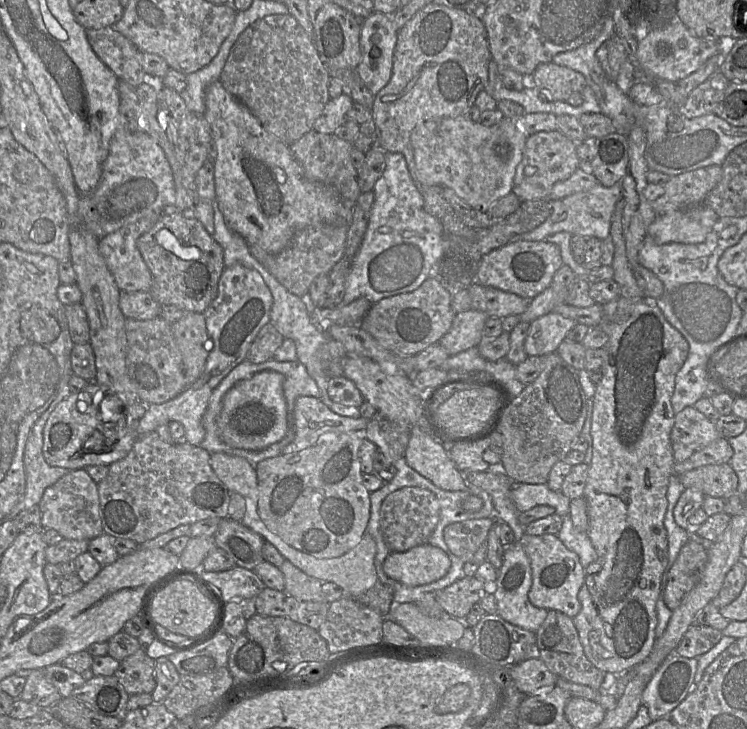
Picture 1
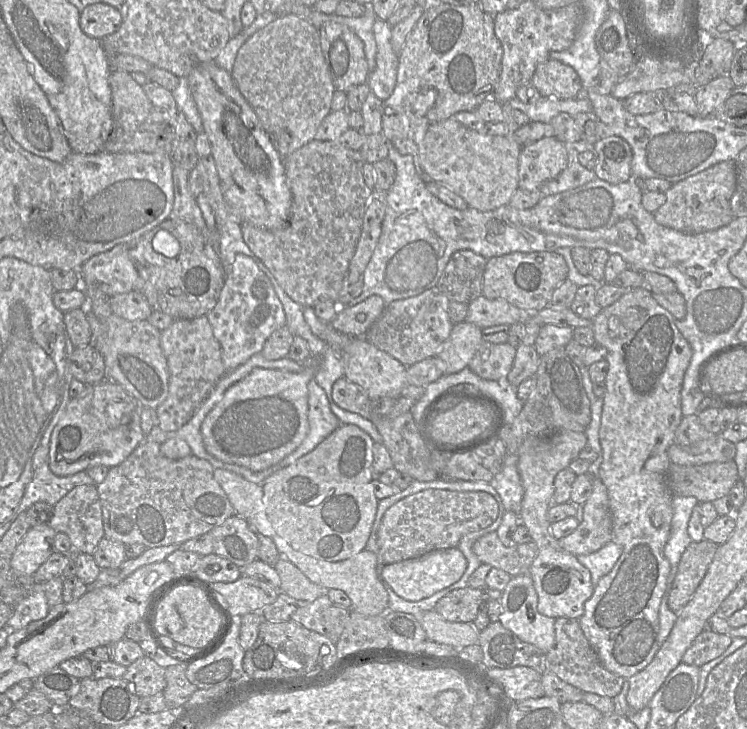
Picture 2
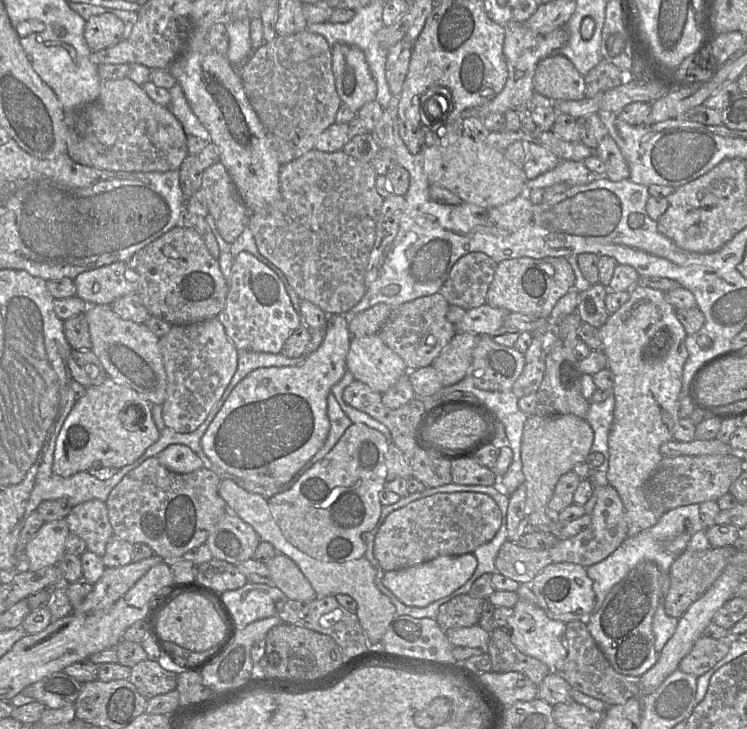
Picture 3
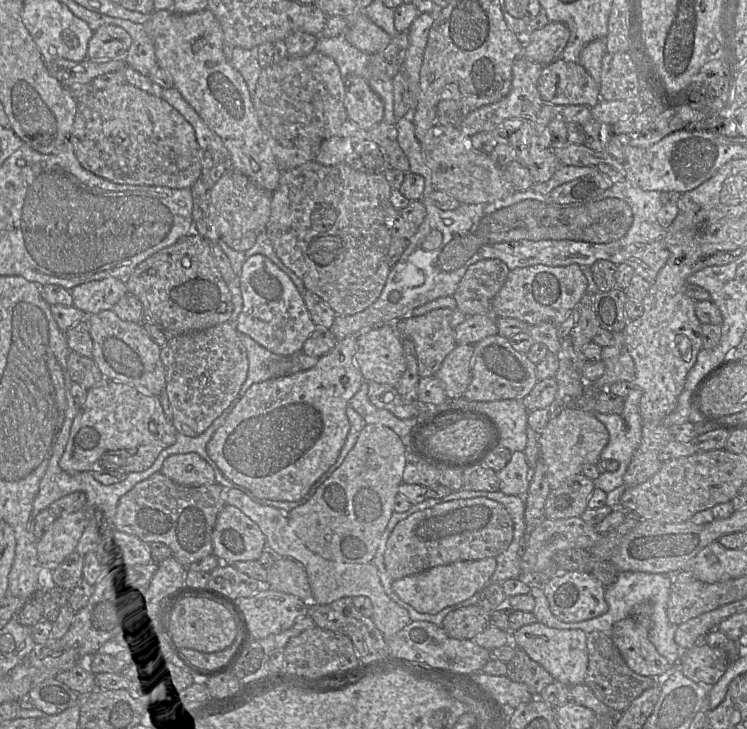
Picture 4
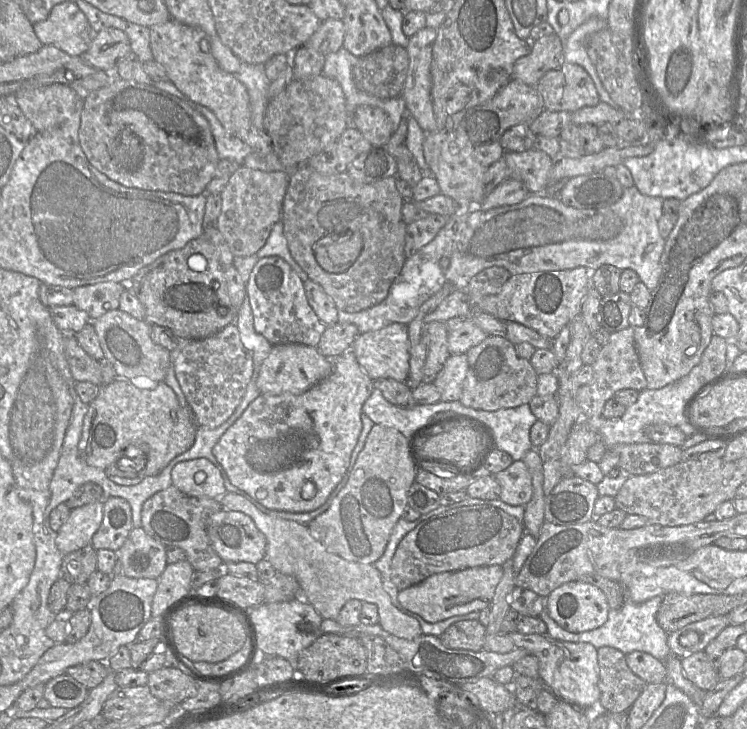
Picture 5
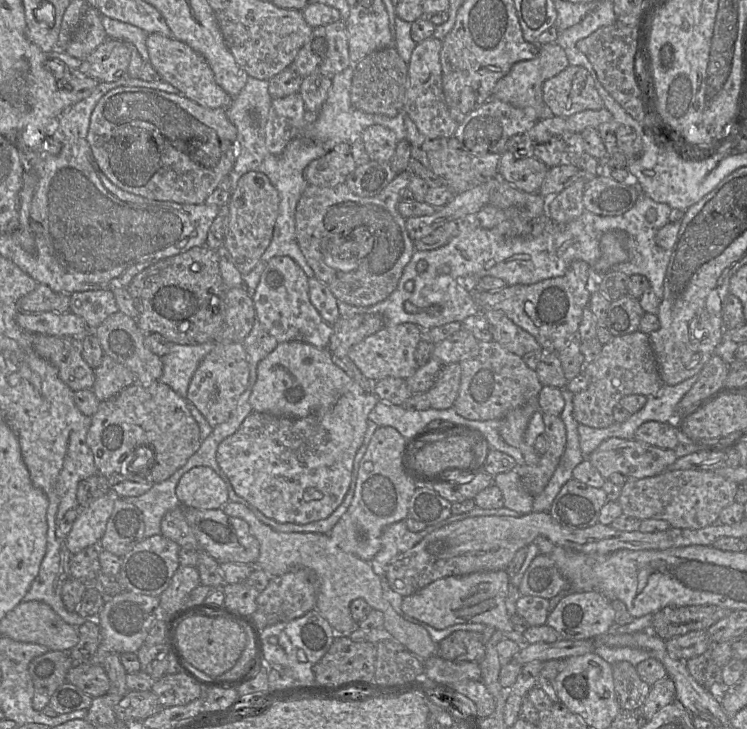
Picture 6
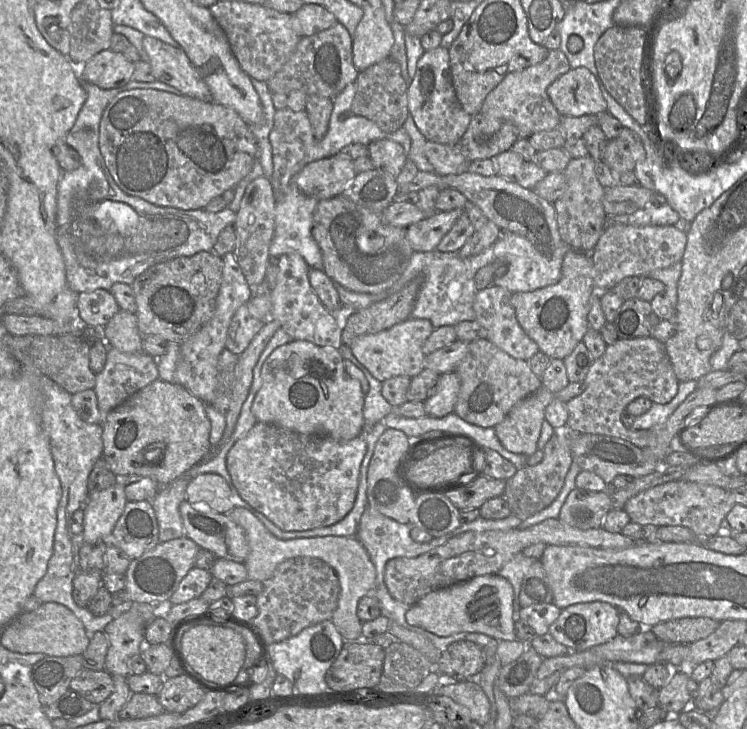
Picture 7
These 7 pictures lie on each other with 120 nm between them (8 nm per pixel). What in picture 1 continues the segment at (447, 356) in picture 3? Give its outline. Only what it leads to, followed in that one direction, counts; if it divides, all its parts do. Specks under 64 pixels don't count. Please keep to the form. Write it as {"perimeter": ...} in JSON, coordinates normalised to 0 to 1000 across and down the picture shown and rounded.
{"perimeter":[[[640,425],[609,431],[602,453],[588,466],[601,488],[639,476],[645,468],[645,453],[655,433]]]}

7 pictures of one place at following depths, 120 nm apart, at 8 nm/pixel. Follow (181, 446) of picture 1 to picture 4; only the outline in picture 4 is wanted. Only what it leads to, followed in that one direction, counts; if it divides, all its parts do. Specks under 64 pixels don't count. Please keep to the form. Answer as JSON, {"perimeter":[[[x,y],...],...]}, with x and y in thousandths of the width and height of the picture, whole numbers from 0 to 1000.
{"perimeter":[[[216,646],[185,661],[166,678],[157,693],[153,724],[183,735],[195,745],[218,745],[246,778],[282,761],[284,733],[289,712],[303,693],[293,663],[248,667],[221,653]]]}

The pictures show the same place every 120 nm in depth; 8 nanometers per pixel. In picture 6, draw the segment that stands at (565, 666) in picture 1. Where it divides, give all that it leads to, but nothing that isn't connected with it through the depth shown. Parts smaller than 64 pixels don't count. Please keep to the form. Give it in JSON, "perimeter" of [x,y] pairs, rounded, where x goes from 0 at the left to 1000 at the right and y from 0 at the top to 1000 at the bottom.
{"perimeter":[[[839,907],[819,912],[822,944],[831,974],[857,973],[871,941],[861,934],[851,916]]]}

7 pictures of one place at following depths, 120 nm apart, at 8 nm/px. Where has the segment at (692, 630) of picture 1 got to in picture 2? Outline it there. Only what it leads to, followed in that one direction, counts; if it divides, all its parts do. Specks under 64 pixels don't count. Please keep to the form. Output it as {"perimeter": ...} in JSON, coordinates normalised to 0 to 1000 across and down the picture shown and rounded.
{"perimeter":[[[940,866],[917,894],[913,908],[938,915],[967,898],[979,883],[979,874],[952,866]]]}

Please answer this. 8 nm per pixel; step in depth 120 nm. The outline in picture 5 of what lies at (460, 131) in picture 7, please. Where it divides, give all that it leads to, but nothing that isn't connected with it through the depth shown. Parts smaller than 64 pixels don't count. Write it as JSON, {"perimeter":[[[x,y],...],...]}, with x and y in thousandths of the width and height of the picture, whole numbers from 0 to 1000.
{"perimeter":[[[570,36],[546,53],[545,71],[548,78],[548,91],[541,115],[541,123],[537,130],[545,156],[556,162],[569,182],[586,180],[577,134],[578,110],[576,99],[578,67],[584,49],[585,40]]]}

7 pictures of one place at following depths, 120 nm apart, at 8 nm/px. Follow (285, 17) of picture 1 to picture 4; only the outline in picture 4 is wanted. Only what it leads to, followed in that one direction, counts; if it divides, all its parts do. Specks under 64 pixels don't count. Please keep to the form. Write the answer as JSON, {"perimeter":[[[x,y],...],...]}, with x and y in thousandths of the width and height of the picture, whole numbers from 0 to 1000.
{"perimeter":[[[426,70],[408,78],[386,77],[372,88],[351,95],[339,128],[339,144],[351,176],[360,187],[367,214],[378,235],[422,219],[432,195],[454,184],[458,170],[466,163],[461,136],[462,107],[452,89]]]}

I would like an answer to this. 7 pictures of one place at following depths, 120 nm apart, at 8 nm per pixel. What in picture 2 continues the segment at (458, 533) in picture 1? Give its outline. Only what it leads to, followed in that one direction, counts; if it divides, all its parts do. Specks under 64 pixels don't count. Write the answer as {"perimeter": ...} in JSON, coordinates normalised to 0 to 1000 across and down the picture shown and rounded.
{"perimeter":[[[664,730],[643,737],[632,749],[640,767],[669,781],[684,791],[708,787],[711,774],[719,763],[719,748],[715,743],[676,749]]]}

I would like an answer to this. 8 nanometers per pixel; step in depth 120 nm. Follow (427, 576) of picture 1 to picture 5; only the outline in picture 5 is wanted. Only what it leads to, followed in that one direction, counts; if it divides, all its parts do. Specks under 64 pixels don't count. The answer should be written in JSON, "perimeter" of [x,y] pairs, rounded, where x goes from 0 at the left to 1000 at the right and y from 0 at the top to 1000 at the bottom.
{"perimeter":[[[671,775],[640,776],[616,783],[592,785],[533,811],[531,822],[541,834],[557,841],[570,853],[585,855],[606,845],[643,840],[656,833],[672,790],[673,778]]]}

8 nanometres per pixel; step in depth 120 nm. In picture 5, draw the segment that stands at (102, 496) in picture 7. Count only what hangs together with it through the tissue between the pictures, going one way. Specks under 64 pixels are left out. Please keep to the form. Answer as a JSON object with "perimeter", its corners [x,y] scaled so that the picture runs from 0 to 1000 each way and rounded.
{"perimeter":[[[138,686],[95,700],[91,712],[75,731],[75,748],[86,763],[122,748],[135,720],[138,701]]]}

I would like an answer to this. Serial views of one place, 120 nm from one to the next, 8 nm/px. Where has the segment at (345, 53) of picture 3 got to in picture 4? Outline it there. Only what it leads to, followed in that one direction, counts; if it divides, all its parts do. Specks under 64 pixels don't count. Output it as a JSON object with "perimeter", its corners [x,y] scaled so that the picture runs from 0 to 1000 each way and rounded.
{"perimeter":[[[462,106],[461,143],[466,162],[490,180],[514,166],[513,139],[486,106]]]}

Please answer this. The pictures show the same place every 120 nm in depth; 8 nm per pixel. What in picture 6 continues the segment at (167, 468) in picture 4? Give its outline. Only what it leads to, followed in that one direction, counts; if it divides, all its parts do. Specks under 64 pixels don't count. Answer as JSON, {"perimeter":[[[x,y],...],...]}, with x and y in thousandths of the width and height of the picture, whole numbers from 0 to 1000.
{"perimeter":[[[278,639],[258,641],[246,649],[236,668],[246,695],[295,698],[305,690],[305,672],[299,657]]]}

